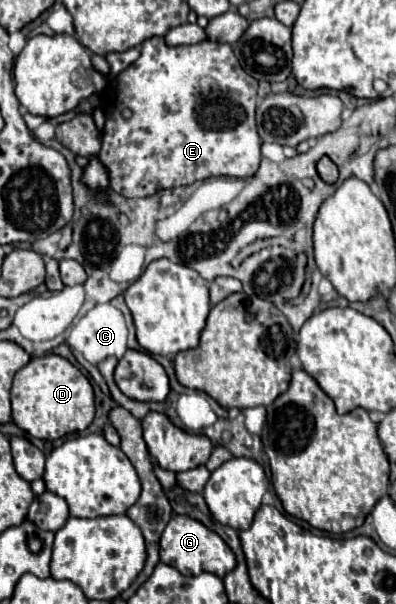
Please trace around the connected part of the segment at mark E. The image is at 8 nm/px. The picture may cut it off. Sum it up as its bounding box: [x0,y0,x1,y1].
[98,37,260,197]

